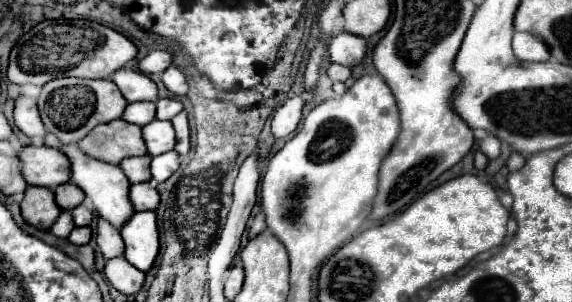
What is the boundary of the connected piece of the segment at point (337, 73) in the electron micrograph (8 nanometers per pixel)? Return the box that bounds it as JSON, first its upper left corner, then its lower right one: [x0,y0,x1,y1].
[328,63,352,81]

